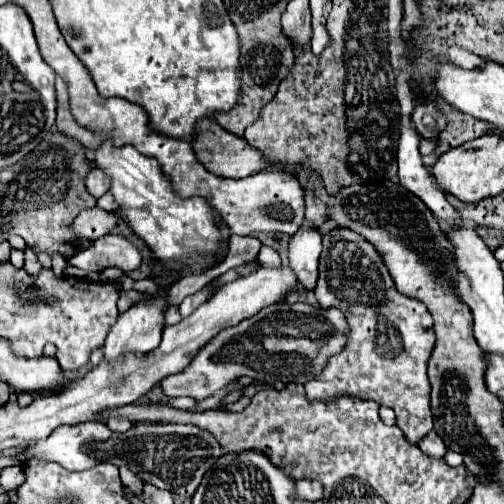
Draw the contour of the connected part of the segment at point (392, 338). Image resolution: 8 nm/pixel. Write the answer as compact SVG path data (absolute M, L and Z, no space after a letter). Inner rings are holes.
M330 227L322 235L320 277L314 289L320 307L338 307L348 321L344 349L334 355L320 375L304 383L308 399L332 399L352 395L376 401L396 411L396 425L410 443L418 443L432 429L430 383L426 375L434 349L434 321L426 305L398 293L378 249L362 235Z

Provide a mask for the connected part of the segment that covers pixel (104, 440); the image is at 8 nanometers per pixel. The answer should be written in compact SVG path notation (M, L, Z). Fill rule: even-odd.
M90 421L72 427L58 427L48 439L38 441L30 449L18 453L18 461L24 463L30 457L42 461L56 461L70 471L84 471L102 461L114 465L128 465L142 481L150 481L158 489L192 497L200 485L202 475L222 455L218 439L196 425L178 423L136 423L126 433L114 433L106 423Z

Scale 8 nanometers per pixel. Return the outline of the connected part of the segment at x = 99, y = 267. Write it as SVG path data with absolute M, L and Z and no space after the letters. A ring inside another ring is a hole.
M104 235L94 241L94 247L74 255L68 263L86 271L104 271L106 267L132 271L140 267L140 253L128 239L120 235Z

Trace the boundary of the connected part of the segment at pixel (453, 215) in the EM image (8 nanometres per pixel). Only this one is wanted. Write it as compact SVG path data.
M402 117L402 133L400 133L400 145L398 145L398 177L400 177L400 183L408 191L418 195L440 221L446 221L448 225L458 225L462 221L462 217L446 201L444 193L438 191L434 177L422 165L422 155L418 151L420 135L416 131L412 131L408 123L410 123L410 117Z

